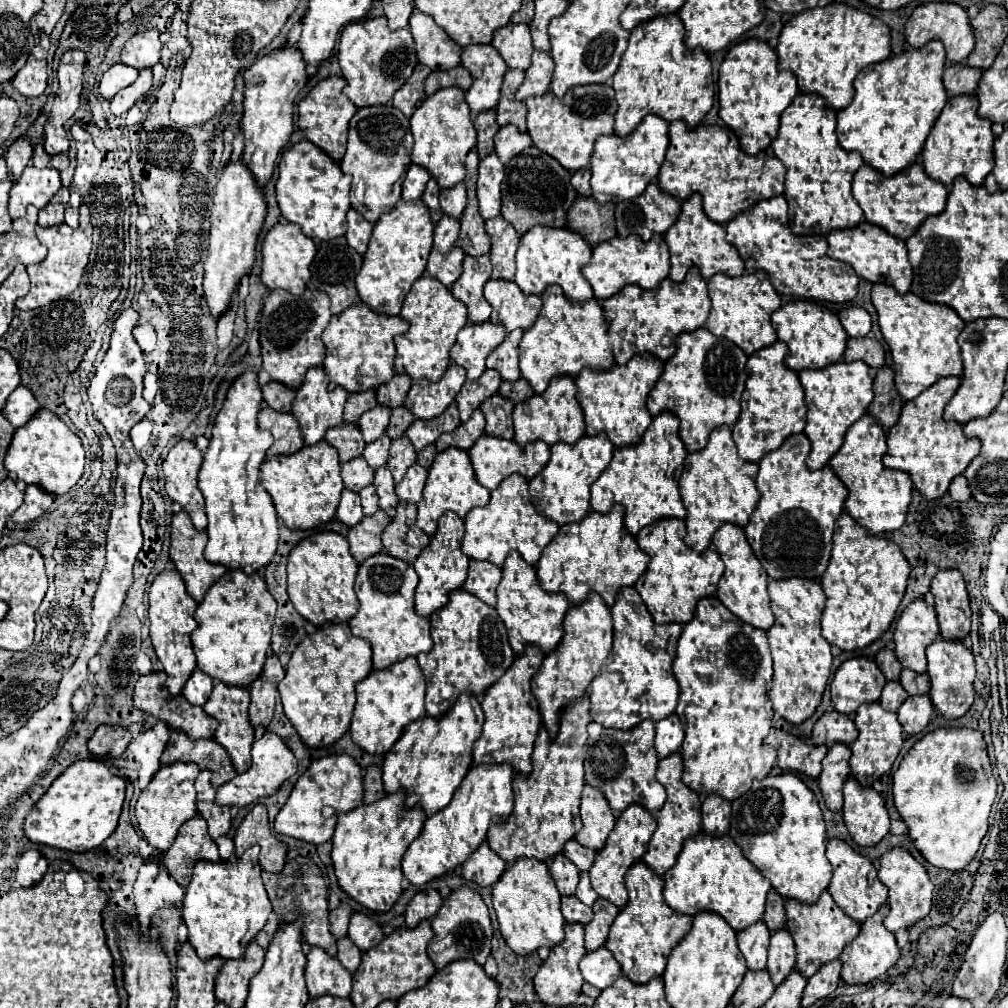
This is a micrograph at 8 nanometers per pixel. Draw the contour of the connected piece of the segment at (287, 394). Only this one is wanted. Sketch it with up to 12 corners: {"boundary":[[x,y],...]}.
{"boundary":[[270,380],[262,386],[264,402],[288,412],[296,390]]}

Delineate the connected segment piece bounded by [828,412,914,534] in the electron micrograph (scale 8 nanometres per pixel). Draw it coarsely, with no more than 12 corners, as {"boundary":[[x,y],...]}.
{"boundary":[[866,412],[828,462],[846,512],[870,534],[898,530],[914,486],[884,468],[886,430]]}

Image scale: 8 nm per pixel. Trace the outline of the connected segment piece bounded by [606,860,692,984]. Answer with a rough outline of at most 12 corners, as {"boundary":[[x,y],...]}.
{"boundary":[[630,866],[630,898],[606,948],[624,976],[664,972],[692,916],[666,906],[662,876]]}

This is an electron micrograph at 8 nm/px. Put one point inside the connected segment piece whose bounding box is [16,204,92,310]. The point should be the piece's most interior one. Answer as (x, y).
(58, 275)

